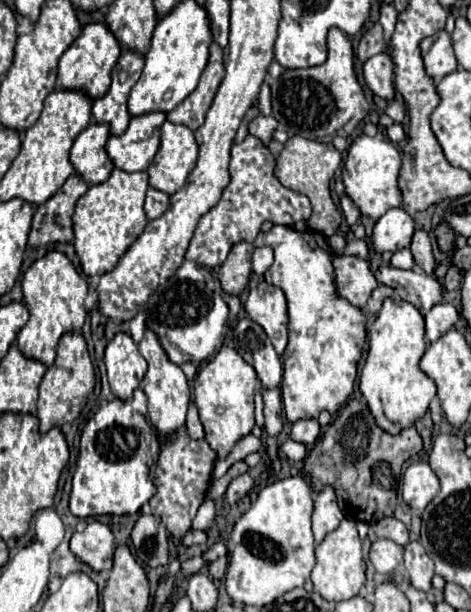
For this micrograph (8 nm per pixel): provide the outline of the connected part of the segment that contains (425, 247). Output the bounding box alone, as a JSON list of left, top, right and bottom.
[411,231,435,275]

